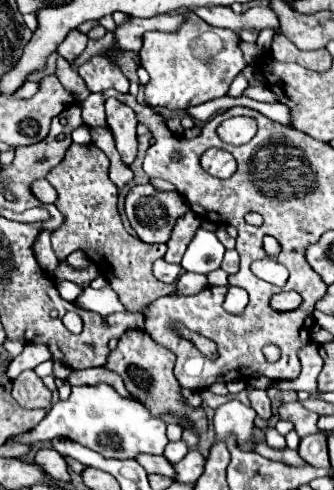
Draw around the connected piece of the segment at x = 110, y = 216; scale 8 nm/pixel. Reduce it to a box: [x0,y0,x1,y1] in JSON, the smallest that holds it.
[46,143,174,313]

